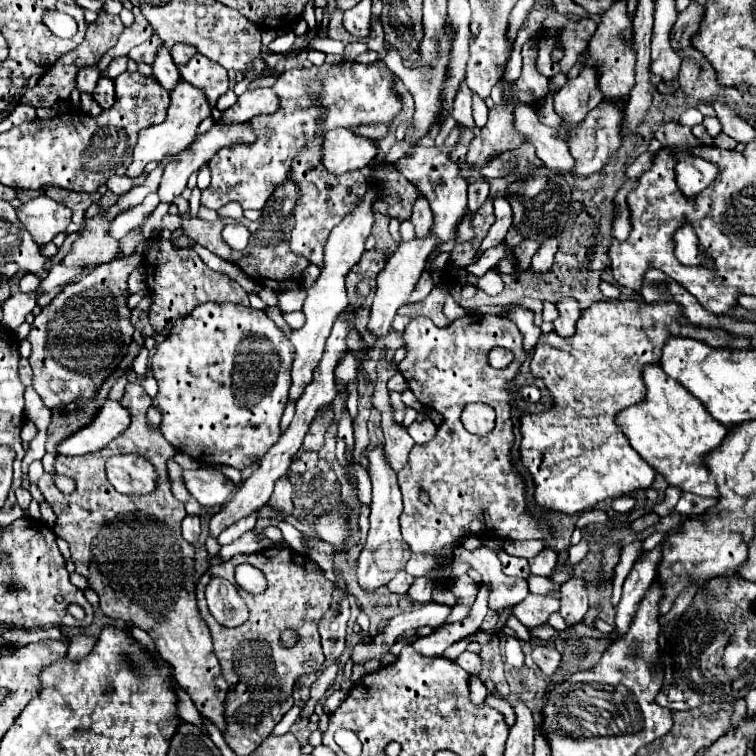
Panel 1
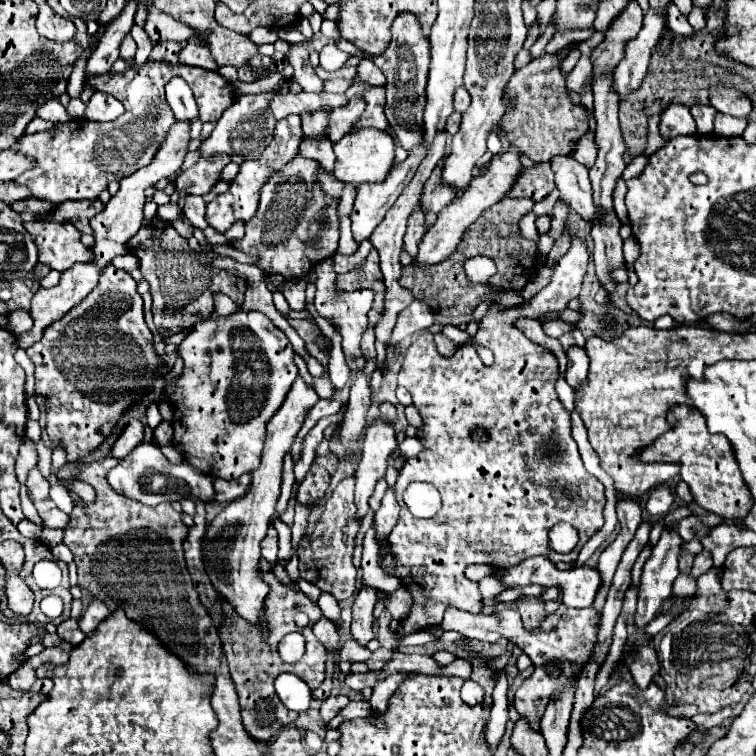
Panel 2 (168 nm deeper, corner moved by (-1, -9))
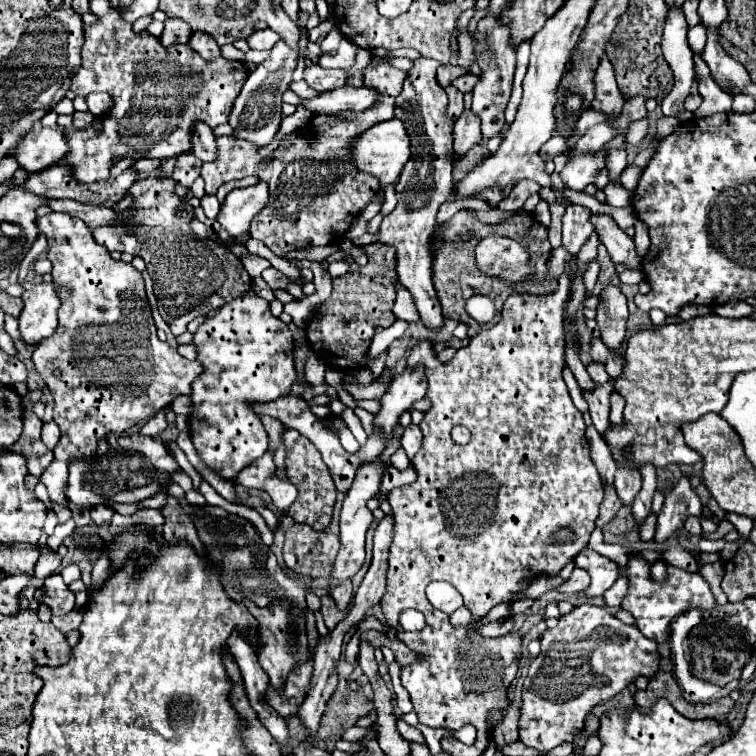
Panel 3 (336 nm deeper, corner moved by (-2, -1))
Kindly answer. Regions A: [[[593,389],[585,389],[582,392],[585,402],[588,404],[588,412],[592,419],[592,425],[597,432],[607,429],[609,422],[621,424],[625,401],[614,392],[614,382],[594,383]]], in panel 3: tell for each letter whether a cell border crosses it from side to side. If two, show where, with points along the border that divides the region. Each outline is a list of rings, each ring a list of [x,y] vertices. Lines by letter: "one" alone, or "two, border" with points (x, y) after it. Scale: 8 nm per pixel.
A: two, border (613, 392), (609, 398), (610, 421)

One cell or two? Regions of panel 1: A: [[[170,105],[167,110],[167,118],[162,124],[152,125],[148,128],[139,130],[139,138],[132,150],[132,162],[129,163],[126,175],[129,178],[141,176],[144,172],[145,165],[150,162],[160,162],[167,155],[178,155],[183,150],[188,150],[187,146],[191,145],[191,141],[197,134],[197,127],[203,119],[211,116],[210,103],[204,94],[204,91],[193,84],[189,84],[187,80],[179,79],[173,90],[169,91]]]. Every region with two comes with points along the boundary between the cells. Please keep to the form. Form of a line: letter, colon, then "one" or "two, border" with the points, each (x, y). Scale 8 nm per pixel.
A: one

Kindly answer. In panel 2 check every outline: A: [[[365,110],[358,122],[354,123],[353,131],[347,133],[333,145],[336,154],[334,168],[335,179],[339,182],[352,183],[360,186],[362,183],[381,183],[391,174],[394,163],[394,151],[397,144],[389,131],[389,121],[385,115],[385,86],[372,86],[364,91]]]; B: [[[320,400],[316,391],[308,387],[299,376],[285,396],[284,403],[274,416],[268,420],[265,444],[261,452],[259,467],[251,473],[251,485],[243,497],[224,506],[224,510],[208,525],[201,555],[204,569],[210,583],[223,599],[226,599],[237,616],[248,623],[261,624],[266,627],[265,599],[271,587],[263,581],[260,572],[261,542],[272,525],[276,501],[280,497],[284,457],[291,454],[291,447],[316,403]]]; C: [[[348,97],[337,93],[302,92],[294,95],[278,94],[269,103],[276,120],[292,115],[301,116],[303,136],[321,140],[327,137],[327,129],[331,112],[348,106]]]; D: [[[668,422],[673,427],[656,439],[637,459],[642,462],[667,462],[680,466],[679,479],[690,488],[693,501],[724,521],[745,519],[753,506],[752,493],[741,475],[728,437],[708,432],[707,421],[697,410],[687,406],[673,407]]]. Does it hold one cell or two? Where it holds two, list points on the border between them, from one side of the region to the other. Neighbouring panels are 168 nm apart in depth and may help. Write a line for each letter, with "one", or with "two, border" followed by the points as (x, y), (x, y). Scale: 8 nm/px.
A: two, border (353, 130), (367, 127), (388, 130)
B: one
C: two, border (330, 113), (317, 112), (300, 115)
D: one

